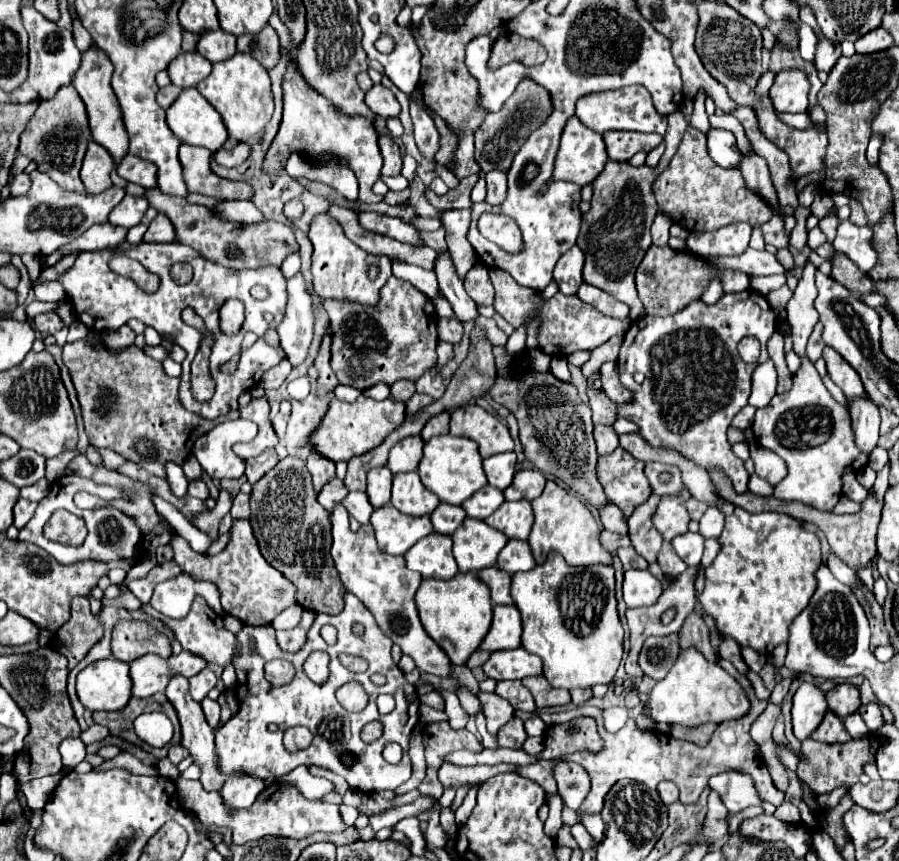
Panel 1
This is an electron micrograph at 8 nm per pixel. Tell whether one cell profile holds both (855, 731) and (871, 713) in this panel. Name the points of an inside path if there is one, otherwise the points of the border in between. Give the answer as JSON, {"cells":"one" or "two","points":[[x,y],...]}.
{"cells":"two","points":[[858,711],[861,714],[864,722],[866,723],[866,726],[869,729],[870,734]]}

